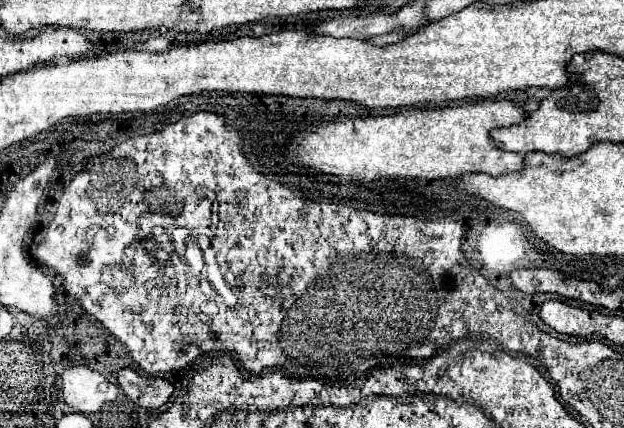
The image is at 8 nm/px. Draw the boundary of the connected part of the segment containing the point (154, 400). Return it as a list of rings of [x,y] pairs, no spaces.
[[[126,367],[118,373],[118,383],[122,387],[122,391],[140,407],[150,407],[150,409],[158,409],[162,407],[172,391],[174,385],[166,379],[160,377],[146,377],[136,373],[132,367]]]

